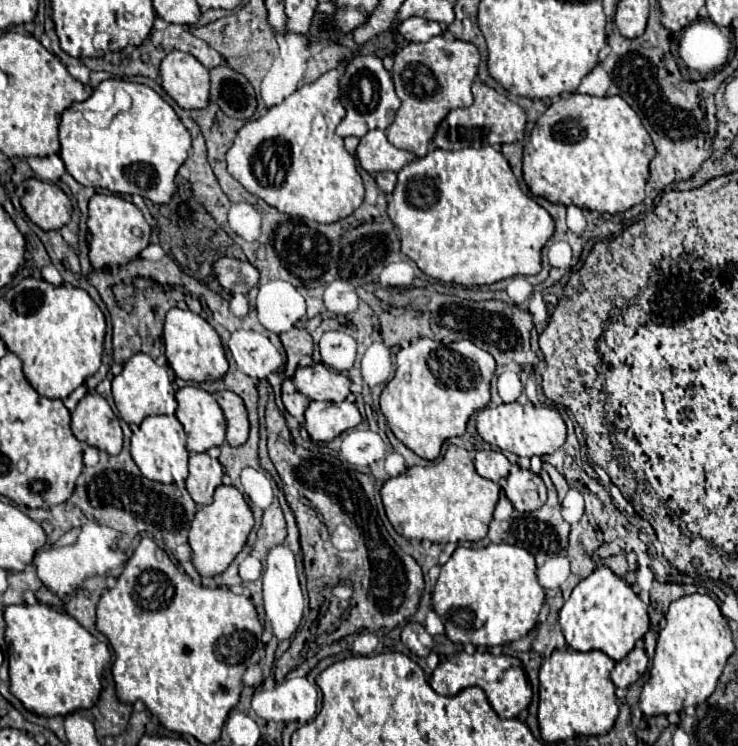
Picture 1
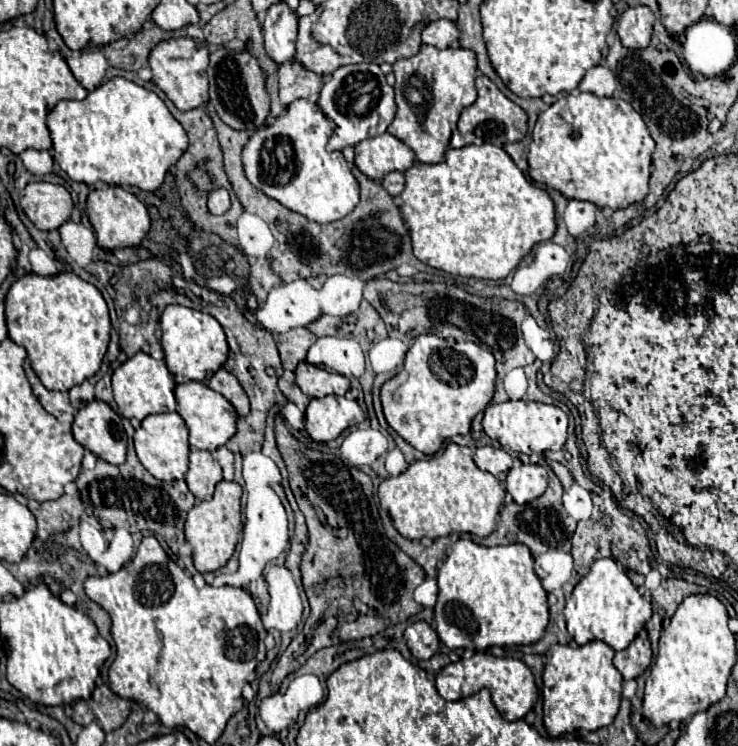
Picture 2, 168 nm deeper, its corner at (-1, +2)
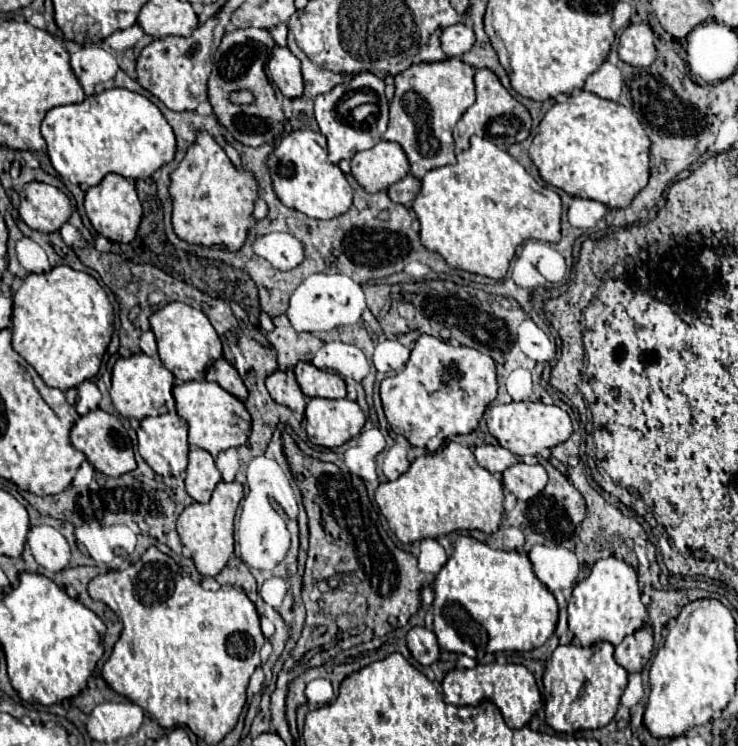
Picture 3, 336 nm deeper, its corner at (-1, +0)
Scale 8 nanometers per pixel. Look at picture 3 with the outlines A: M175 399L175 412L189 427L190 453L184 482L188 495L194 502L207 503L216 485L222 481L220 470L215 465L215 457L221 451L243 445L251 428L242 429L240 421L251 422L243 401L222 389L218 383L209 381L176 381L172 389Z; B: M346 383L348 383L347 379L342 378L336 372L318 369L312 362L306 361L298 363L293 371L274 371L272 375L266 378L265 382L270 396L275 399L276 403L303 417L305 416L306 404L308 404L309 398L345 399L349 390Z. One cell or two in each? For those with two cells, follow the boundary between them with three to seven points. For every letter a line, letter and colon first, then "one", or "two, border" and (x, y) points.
A: two, border (191, 448), (203, 448), (214, 458)
B: two, border (292, 371), (291, 373), (299, 388), (309, 397)

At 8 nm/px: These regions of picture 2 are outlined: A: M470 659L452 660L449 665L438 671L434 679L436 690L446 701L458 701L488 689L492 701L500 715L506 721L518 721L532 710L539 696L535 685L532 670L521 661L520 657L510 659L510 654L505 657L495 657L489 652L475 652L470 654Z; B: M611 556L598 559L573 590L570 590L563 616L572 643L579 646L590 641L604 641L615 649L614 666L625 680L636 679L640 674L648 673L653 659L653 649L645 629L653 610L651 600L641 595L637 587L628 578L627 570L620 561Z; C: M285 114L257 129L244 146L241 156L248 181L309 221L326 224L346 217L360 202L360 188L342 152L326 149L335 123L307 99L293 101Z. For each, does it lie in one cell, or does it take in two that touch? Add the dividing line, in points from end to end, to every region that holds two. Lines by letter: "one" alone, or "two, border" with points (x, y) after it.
A: one
B: two, border (644, 628), (624, 648), (615, 651)
C: one

